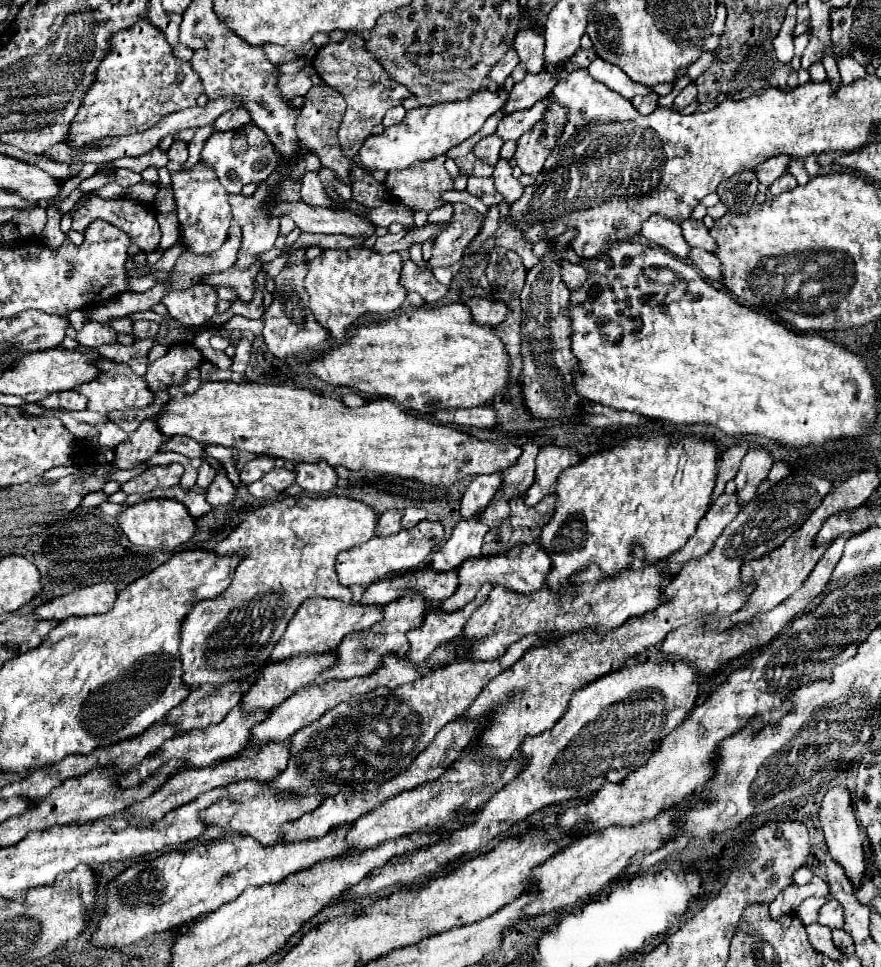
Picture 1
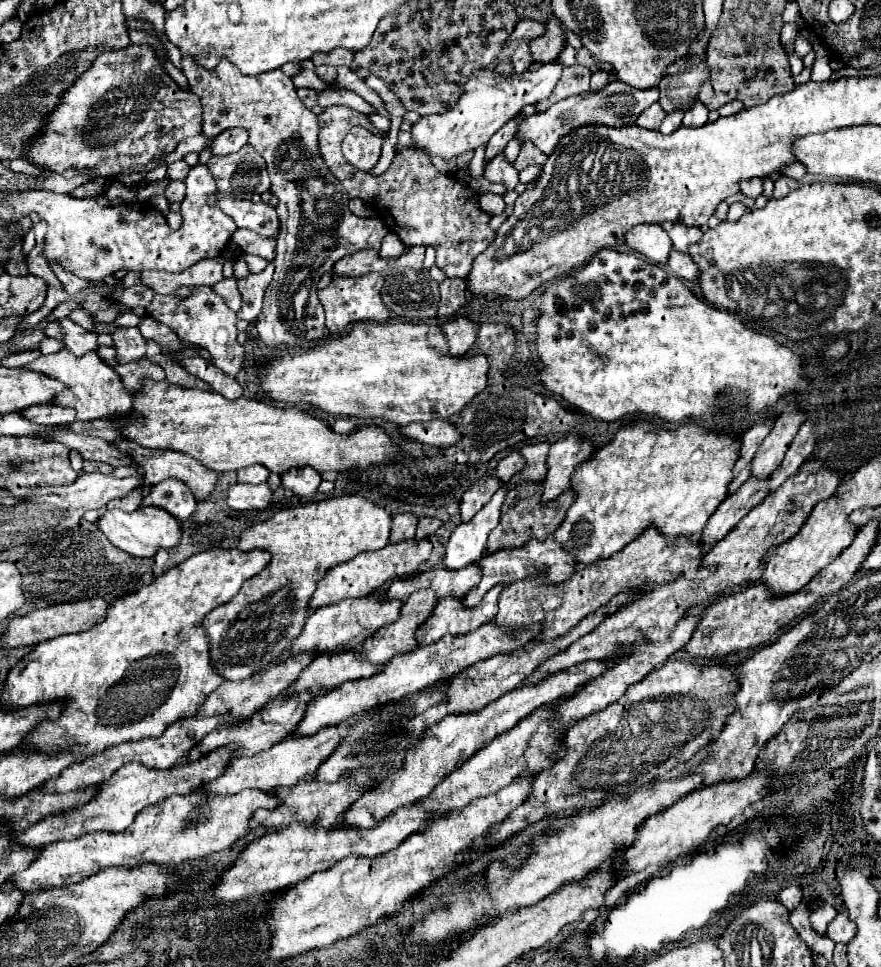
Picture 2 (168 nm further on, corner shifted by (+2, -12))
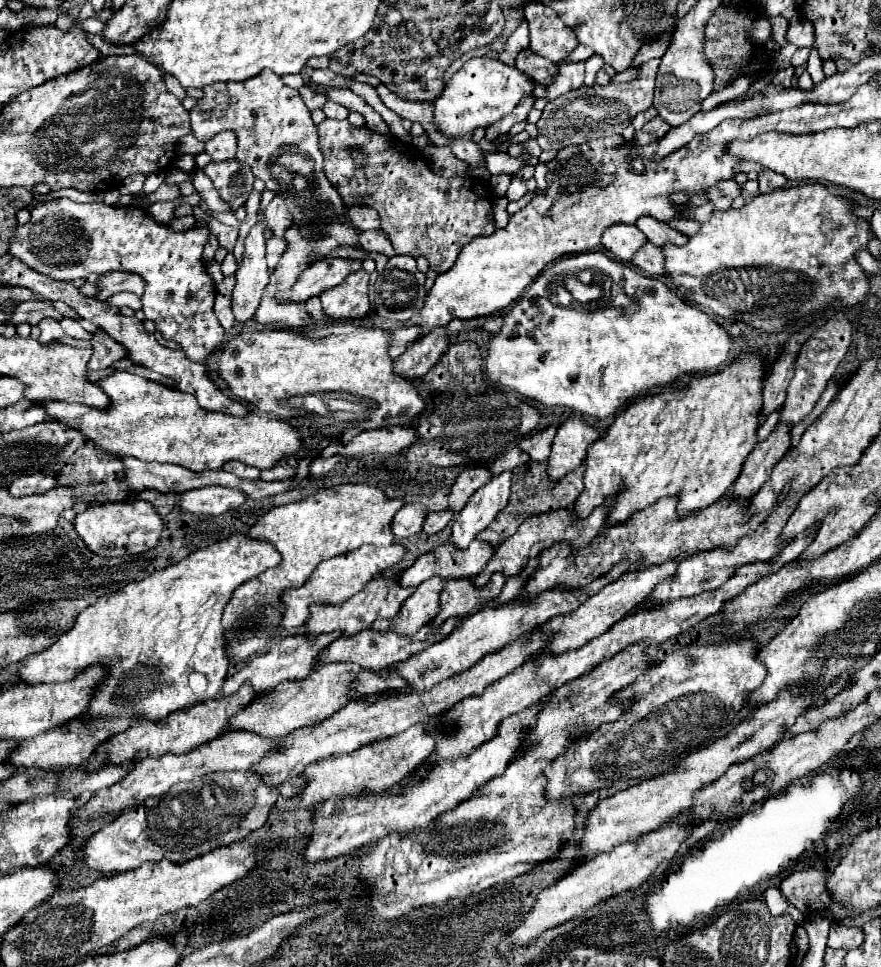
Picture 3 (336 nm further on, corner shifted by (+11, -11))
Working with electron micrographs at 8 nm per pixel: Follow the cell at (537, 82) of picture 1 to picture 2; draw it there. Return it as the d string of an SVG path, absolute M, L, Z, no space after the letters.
M576 64L576 66L564 68L564 76L556 84L556 88L552 90L552 96L548 96L548 100L542 100L542 102L536 104L538 112L544 112L546 108L550 108L558 100L564 100L564 98L574 96L574 94L588 92L590 90L590 79L591 73L584 66Z

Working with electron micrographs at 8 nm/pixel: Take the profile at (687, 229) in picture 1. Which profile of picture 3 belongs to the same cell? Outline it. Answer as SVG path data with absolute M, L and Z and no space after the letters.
M643 217L635 223L645 235L647 239L653 243L653 245L667 245L667 243L675 243L675 245L683 245L689 241L689 237L673 227L669 227L667 223L659 223L657 219L651 219L651 217Z

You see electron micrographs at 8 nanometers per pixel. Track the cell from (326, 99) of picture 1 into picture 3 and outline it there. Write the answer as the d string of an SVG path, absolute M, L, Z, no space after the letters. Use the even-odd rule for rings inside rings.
M325 119L319 125L319 147L324 157L324 171L326 177L335 185L347 207L351 205L367 205L373 207L379 213L381 229L387 233L395 253L401 255L425 255L429 259L429 267L437 273L445 273L457 259L459 251L471 243L477 235L491 235L495 231L493 221L493 209L491 209L491 193L487 185L479 183L475 177L443 177L429 169L427 161L407 143L397 141L389 133L381 133L367 127L353 127L349 121L337 121L337 119ZM359 145L367 151L369 161L359 167L359 171L353 171L353 163L347 161L349 147Z

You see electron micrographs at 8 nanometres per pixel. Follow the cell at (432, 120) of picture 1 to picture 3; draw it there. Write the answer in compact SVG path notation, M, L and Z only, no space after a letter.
M469 59L449 79L449 83L443 89L443 95L433 103L433 123L437 127L437 133L445 139L457 139L471 135L475 129L487 129L489 125L509 115L525 95L533 95L535 85L537 83L527 73L519 71L517 67L509 67L497 59Z

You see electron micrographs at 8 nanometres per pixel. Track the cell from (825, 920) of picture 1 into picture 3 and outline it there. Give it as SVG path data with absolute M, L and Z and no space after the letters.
M833 921L831 923L831 931L829 931L829 947L831 949L855 949L863 943L863 933L857 927L847 927L841 921Z

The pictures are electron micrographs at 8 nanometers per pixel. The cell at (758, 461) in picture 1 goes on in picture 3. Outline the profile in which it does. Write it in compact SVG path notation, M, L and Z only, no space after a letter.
M843 315L831 317L821 329L817 329L801 347L797 359L795 359L795 375L787 387L787 399L783 407L779 409L779 423L787 423L787 427L793 427L795 423L803 421L805 415L815 407L817 399L825 391L827 381L835 375L837 365L845 357L847 349L851 345L851 323Z

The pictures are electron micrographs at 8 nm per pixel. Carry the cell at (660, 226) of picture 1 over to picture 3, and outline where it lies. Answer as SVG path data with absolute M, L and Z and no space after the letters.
M611 225L601 239L603 247L607 247L621 261L631 261L635 253L645 247L649 241L637 229L637 225Z

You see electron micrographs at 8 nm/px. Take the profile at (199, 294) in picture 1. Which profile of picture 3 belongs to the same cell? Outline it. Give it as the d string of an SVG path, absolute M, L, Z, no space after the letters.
M49 199L49 201L45 201L45 203L39 203L39 205L33 209L33 223L28 222L23 226L18 226L17 233L15 234L13 241L11 241L11 243L13 242L13 251L10 251L9 247L9 255L21 259L21 261L23 261L25 265L29 265L31 269L35 269L35 271L39 271L39 273L43 273L43 275L47 275L47 277L51 277L51 279L59 279L59 281L75 281L75 279L87 277L89 273L103 275L103 273L107 273L107 271L135 271L135 273L139 273L139 275L147 281L145 295L141 297L141 301L143 301L143 309L141 309L141 311L143 311L145 319L153 321L153 323L157 325L157 331L161 331L165 339L171 339L171 341L179 343L191 361L207 363L207 361L215 355L215 351L223 345L223 339L225 339L225 331L223 331L223 327L221 327L221 323L219 323L219 319L215 317L215 311L213 311L215 285L213 285L213 279L209 277L209 273L205 271L205 267L203 267L203 263L201 263L201 253L203 253L203 247L205 247L209 235L211 235L211 231L209 231L207 225L201 225L201 227L197 225L197 227L193 227L193 229L189 229L189 231L173 231L173 229L165 229L165 225L157 223L157 221L149 215L147 209L137 207L137 205L109 207L109 205L105 205L105 203L89 203L89 205L81 205L81 203L73 203L71 199Z

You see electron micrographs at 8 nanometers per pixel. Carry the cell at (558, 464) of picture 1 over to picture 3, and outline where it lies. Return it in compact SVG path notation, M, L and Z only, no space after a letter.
M567 419L555 435L551 455L547 461L547 477L551 483L557 483L567 473L575 471L583 459L587 445L599 439L599 433L583 423L581 419Z

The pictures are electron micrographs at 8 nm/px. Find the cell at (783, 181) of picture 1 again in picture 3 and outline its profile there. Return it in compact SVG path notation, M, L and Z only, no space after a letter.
M763 171L759 173L759 191L761 193L771 193L775 189L781 189L787 183L787 179L775 171Z

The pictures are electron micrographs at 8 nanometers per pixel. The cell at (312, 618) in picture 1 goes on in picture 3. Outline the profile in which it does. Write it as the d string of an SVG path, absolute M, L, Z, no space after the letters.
M373 579L359 591L357 595L349 597L347 601L339 605L311 605L309 613L311 617L307 619L307 637L317 637L319 633L331 633L331 631L341 631L341 635L355 635L363 629L369 629L375 619L391 619L403 601L413 593L413 589L401 589L395 579Z

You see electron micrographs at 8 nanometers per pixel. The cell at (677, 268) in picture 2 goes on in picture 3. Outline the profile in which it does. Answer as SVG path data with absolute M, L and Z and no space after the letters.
M647 243L647 247L643 247L643 251L639 251L639 255L635 255L633 265L643 269L647 275L663 275L665 273L665 257L663 257L661 247Z

